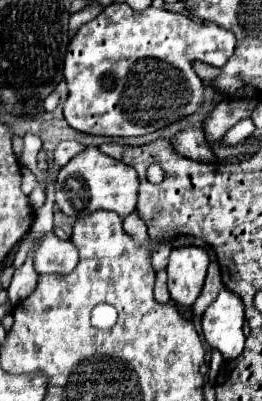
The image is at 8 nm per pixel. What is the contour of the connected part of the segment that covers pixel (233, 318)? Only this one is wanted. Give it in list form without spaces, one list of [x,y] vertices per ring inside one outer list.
[[[226,288],[218,294],[216,302],[202,316],[204,338],[212,348],[218,348],[224,360],[238,358],[244,350],[244,304],[240,296]]]

